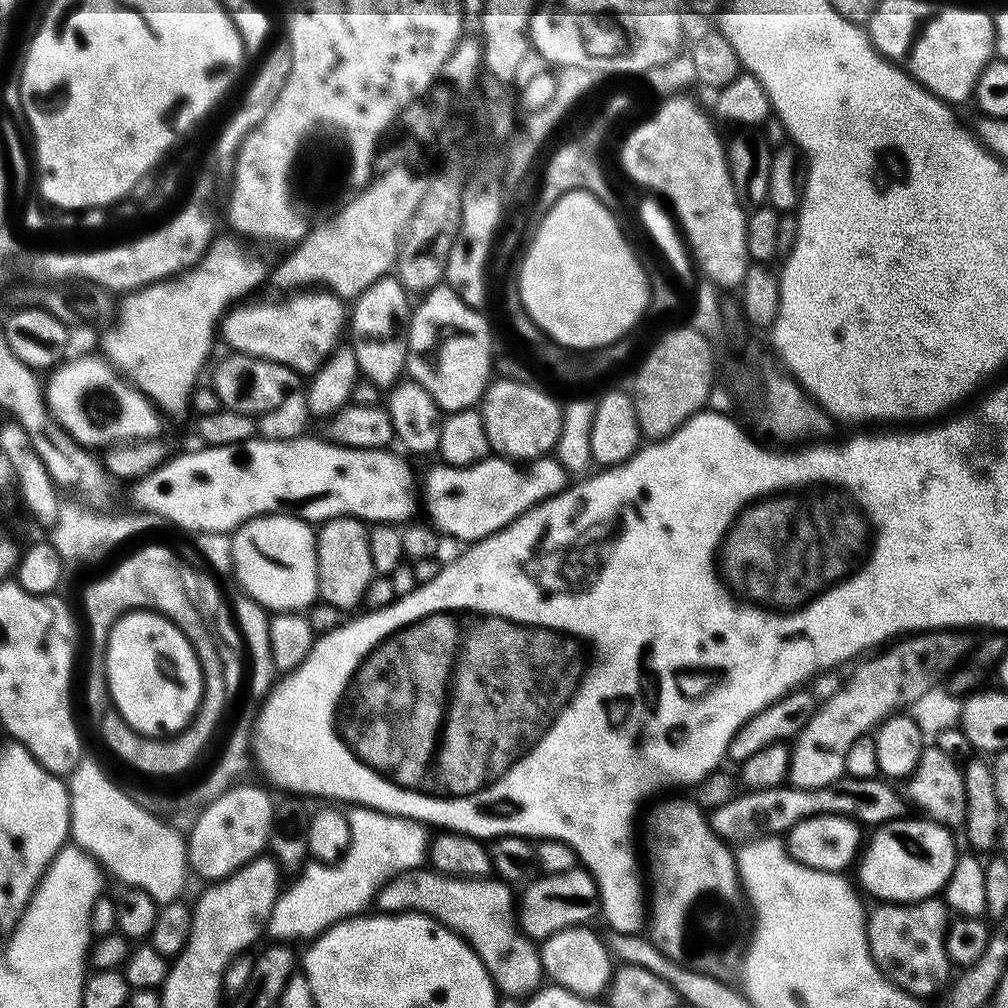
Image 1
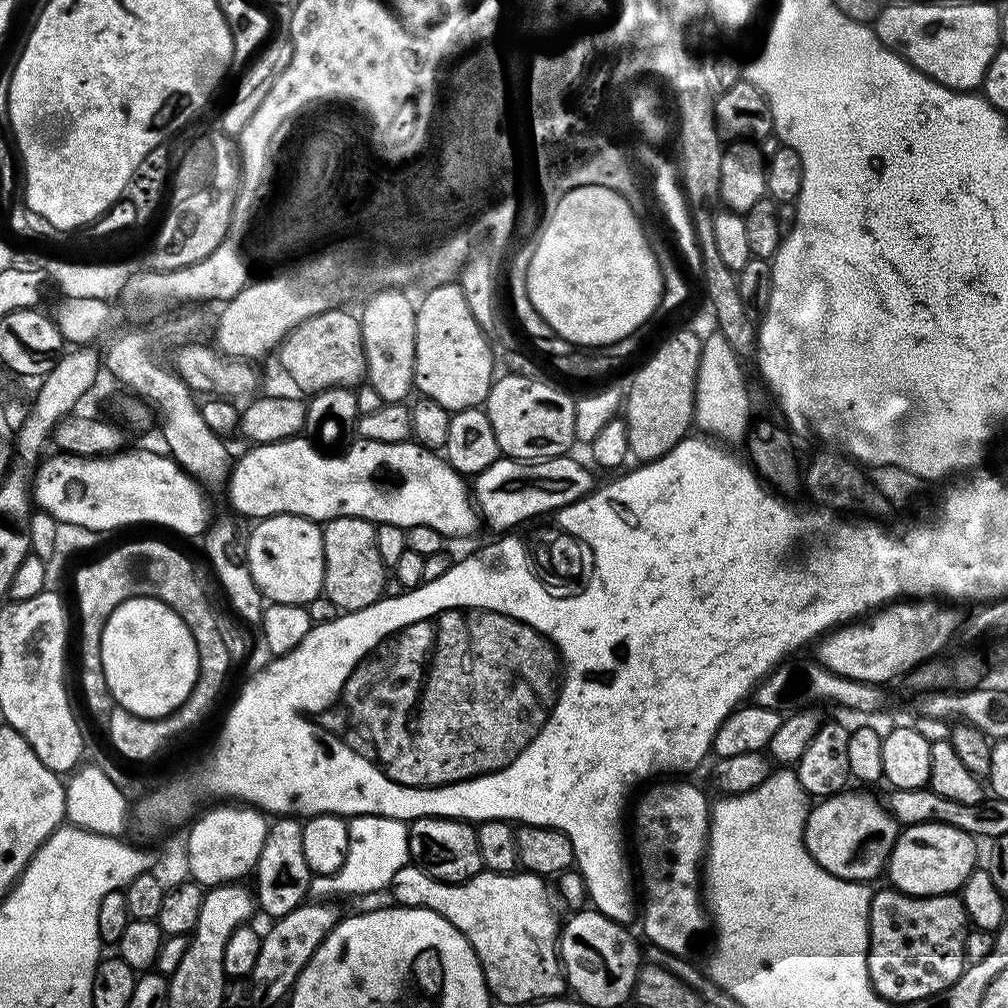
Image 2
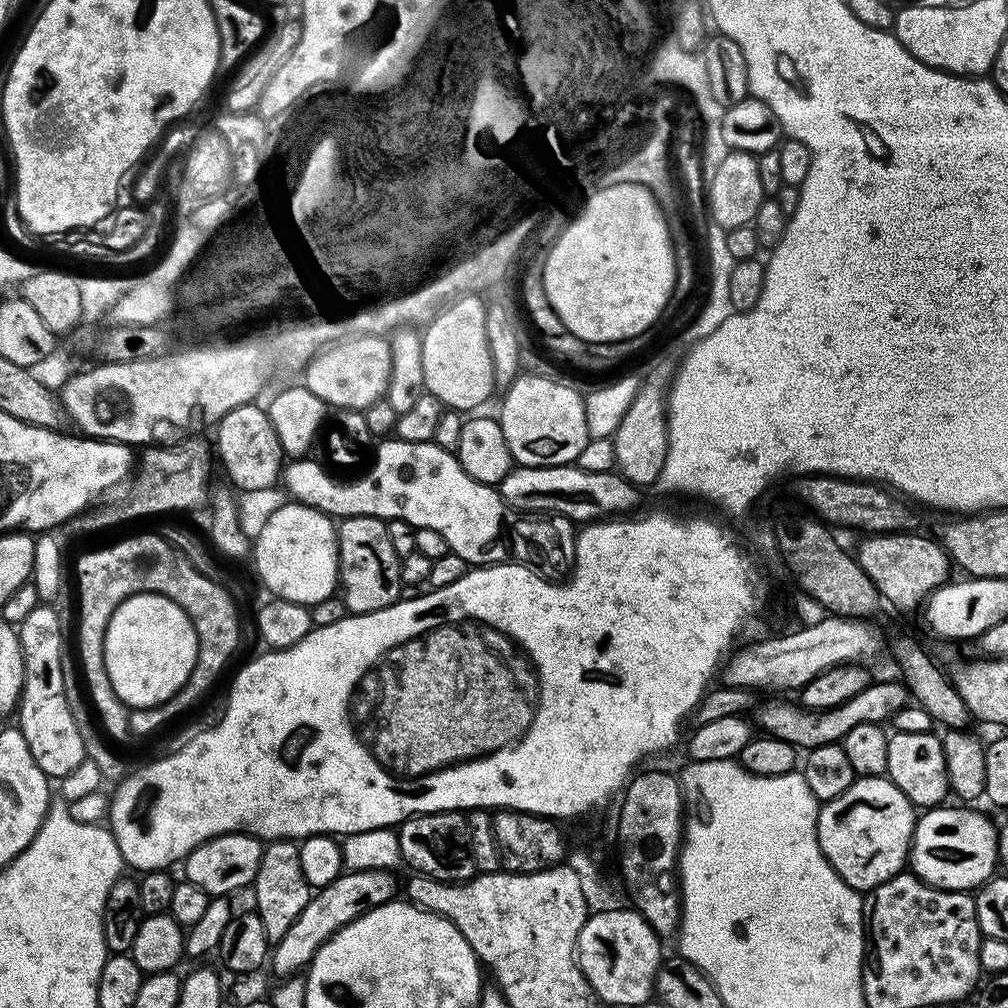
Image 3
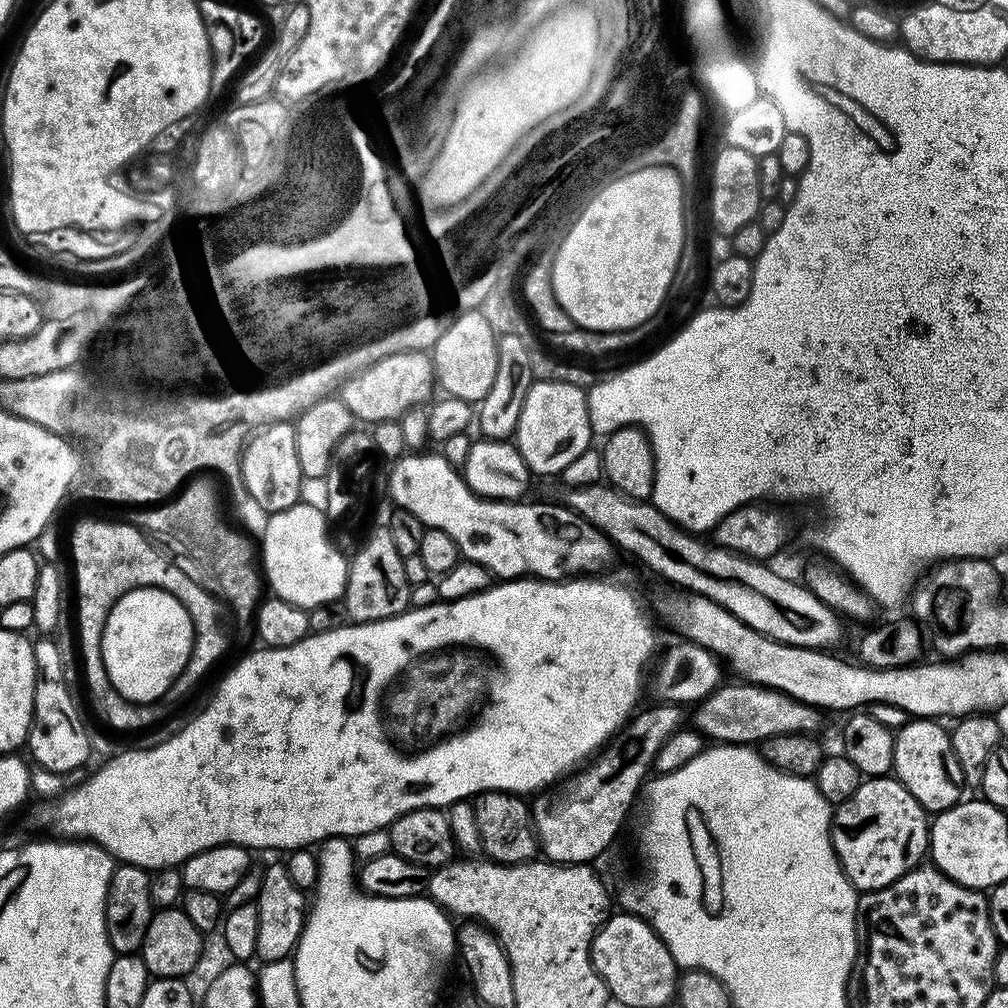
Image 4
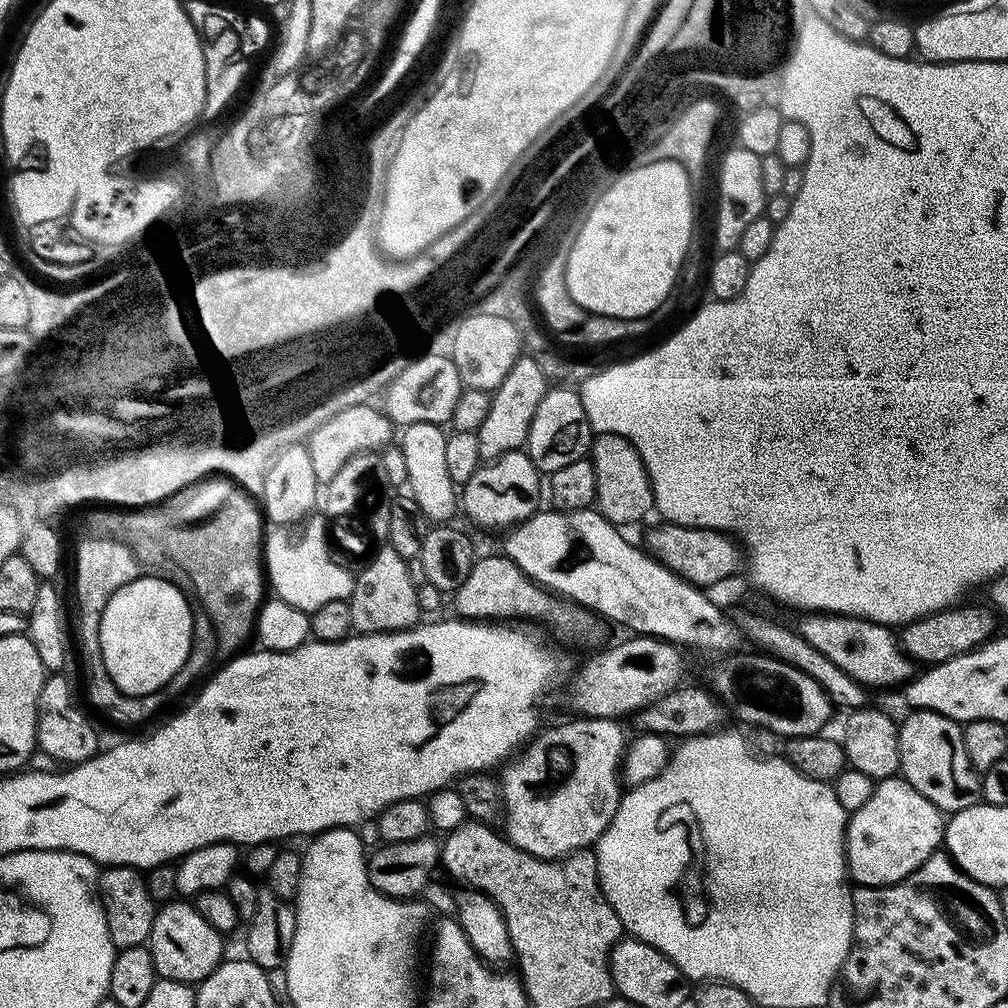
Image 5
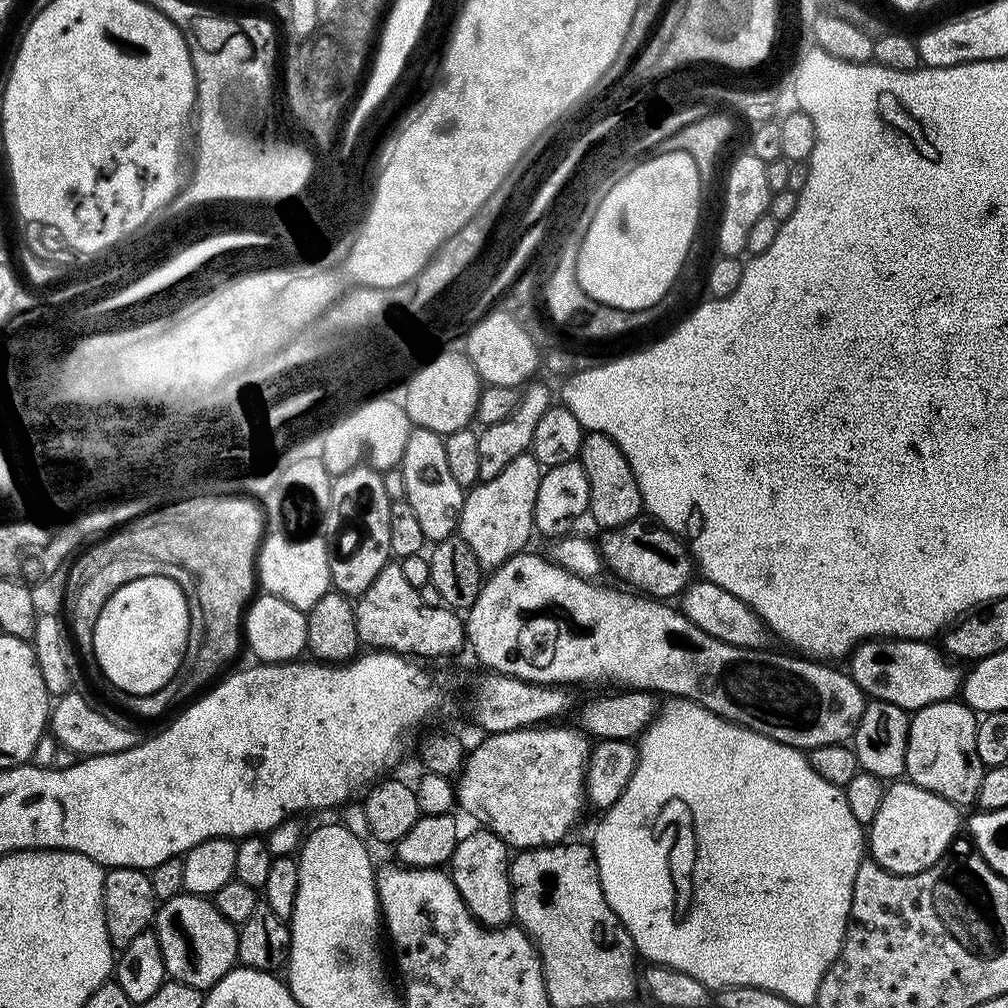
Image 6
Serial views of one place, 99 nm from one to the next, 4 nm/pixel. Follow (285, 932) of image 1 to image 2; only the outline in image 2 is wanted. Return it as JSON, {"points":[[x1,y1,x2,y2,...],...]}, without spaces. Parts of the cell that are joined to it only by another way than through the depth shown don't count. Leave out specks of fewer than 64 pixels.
{"points":[[353,816,348,820,348,853,346,862,338,874,340,888,344,892,380,892,389,887,398,874,398,870,409,867,408,824,403,820,386,818,385,816]]}

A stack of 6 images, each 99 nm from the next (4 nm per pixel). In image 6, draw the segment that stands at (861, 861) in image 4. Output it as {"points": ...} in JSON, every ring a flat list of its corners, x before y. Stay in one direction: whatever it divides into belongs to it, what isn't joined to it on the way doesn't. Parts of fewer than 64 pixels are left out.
{"points":[[892,782,885,787,882,806,866,832,871,859,887,872,918,874,944,859,962,828,961,809,946,798,911,782]]}

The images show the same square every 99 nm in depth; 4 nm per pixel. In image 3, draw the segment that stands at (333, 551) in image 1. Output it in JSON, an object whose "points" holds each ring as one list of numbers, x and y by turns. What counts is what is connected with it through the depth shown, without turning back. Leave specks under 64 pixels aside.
{"points":[[349,516,337,525,340,594,353,615,372,613,401,597,400,557,390,543,387,523,376,516]]}

